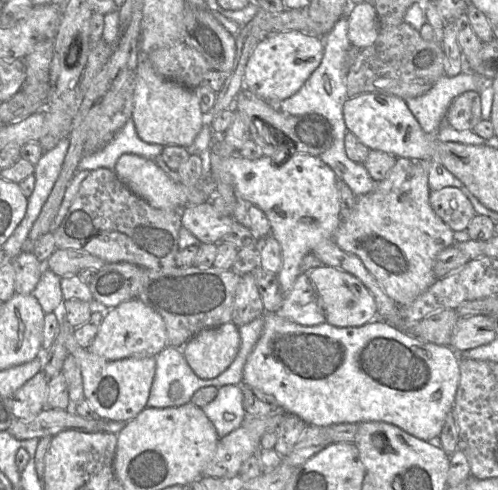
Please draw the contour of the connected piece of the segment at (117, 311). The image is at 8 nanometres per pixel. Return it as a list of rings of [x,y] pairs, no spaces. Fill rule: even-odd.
[[[133,298],[115,308],[104,310],[102,323],[87,349],[107,360],[118,360],[137,356],[156,356],[166,346],[167,330],[161,315],[138,298]]]

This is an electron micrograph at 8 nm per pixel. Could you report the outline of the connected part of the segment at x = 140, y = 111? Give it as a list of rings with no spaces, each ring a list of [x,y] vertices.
[[[147,58],[139,62],[136,71],[132,119],[143,141],[164,147],[178,145],[185,148],[192,145],[206,122],[196,89],[162,77]]]

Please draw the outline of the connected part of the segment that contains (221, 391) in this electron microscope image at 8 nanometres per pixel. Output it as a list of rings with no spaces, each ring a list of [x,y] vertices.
[[[241,385],[219,387],[216,397],[202,409],[214,425],[218,437],[224,437],[240,427],[247,416],[243,408]]]

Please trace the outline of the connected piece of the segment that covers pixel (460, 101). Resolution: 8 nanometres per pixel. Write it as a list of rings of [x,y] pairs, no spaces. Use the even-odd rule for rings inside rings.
[[[467,91],[457,96],[447,109],[445,125],[458,131],[472,130],[481,120],[480,94]]]

